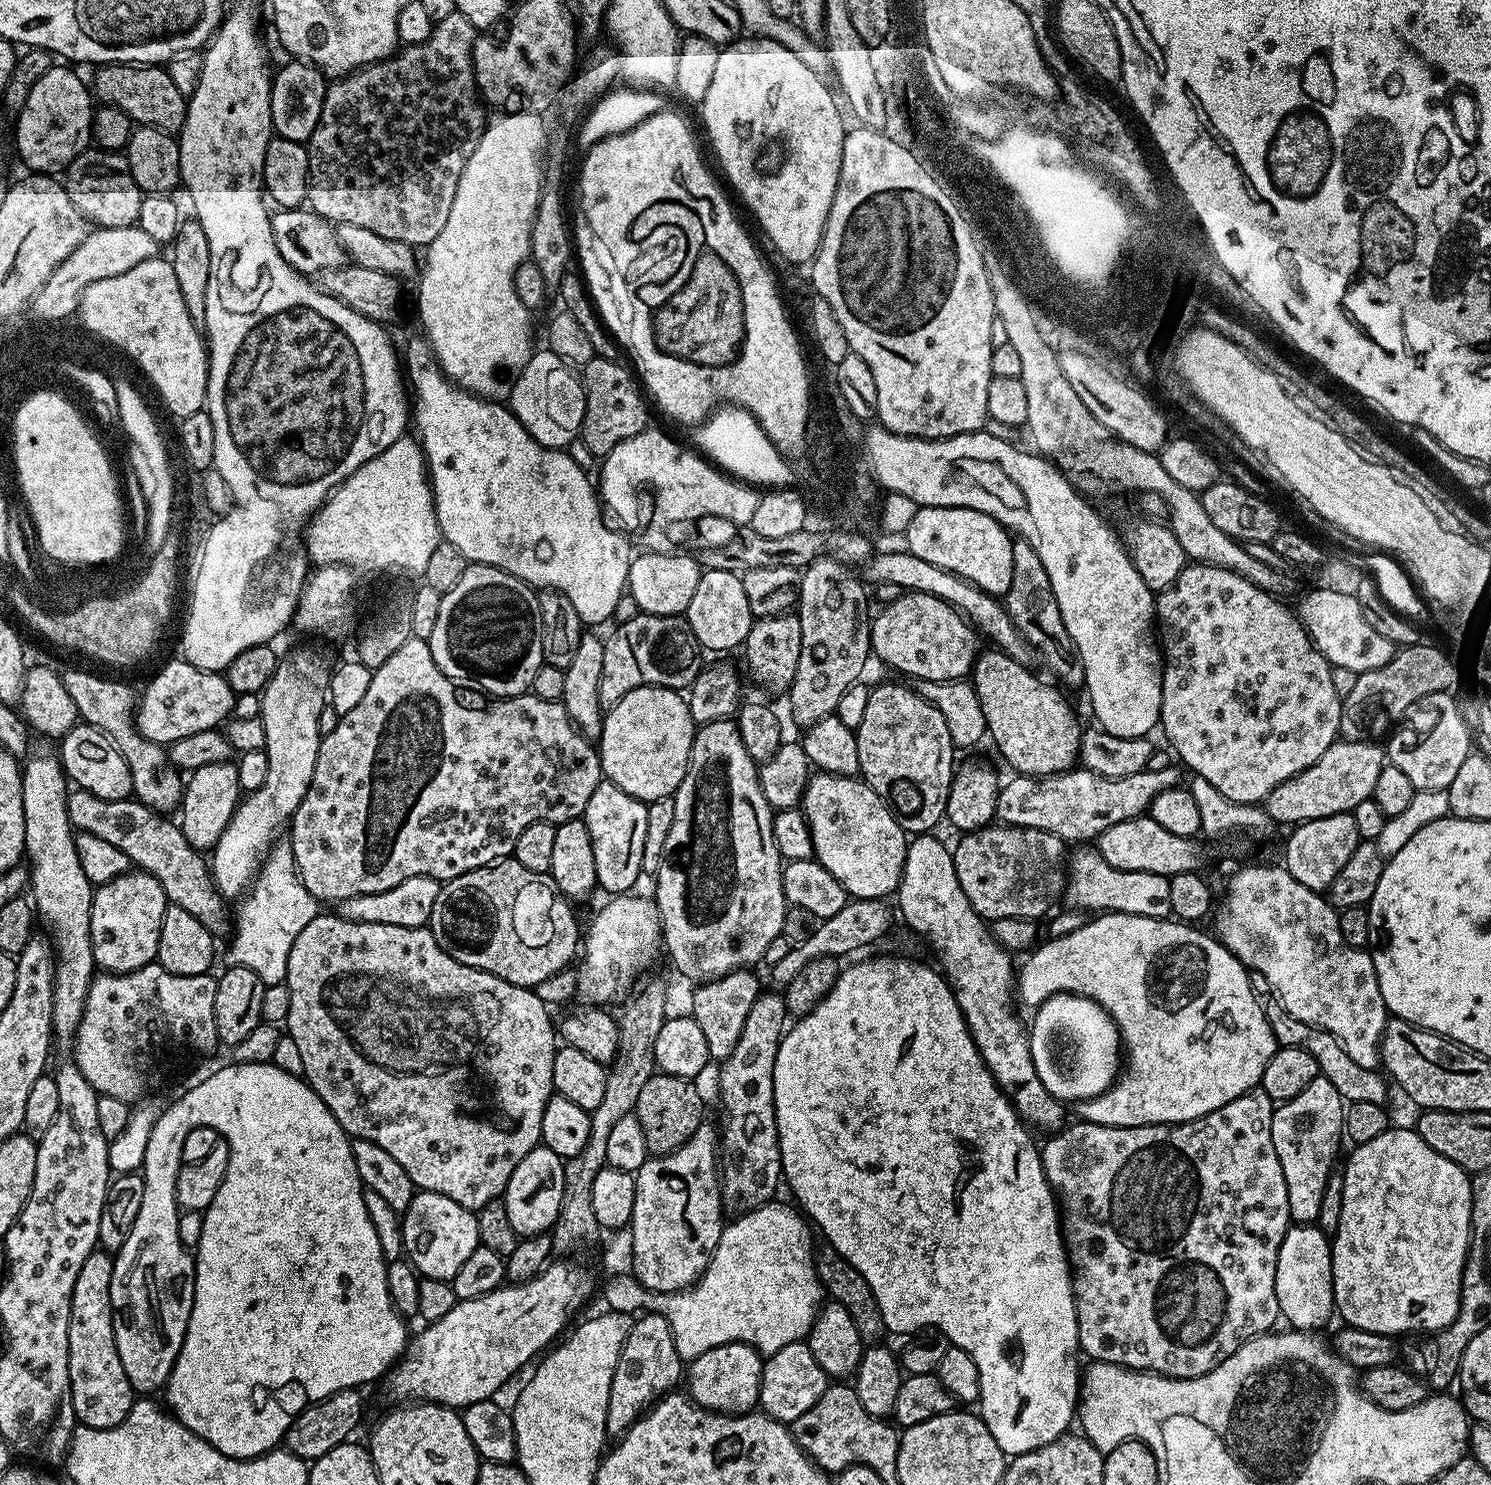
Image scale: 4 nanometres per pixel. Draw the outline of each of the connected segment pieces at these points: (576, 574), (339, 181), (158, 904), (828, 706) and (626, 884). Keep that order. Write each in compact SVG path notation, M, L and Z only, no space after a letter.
M419 339L410 341L405 352L403 349L402 364L406 369L407 383L410 385L410 416L414 421L414 428L416 424L417 433L415 432L415 435L418 437L424 458L428 461L432 500L436 503L436 517L441 537L447 543L458 546L458 550L462 550L465 558L473 564L489 564L502 569L503 572L509 572L511 576L517 576L525 584L533 585L540 590L560 592L566 598L570 598L570 606L574 606L574 610L585 625L609 623L613 619L614 608L618 605L620 596L626 592L628 571L632 565L634 549L628 545L627 538L629 537L623 531L615 532L614 529L604 525L605 513L602 511L602 501L594 487L593 477L584 472L582 466L578 466L578 462L574 462L574 458L569 456L567 451L547 448L539 444L526 430L526 426L518 422L511 407L495 400L484 400L481 396L473 396L471 392L466 392L457 384L452 383L437 364L436 356L431 346L428 345L427 339Z
M455 11L435 21L430 38L419 45L424 64L412 64L413 49L404 46L387 60L363 65L328 84L318 126L314 126L314 134L306 141L306 204L311 211L333 225L362 226L394 242L426 246L438 238L446 218L450 218L462 170L470 154L474 154L486 123L486 108L476 91L472 65L472 48L477 39L478 30L470 18Z
M130 870L118 878L99 885L92 893L90 910L90 942L97 969L108 974L137 972L142 966L153 963L158 954L158 938L162 934L162 918L168 909L168 895L164 887L148 872Z
M825 554L803 569L800 577L802 654L798 654L798 670L794 670L794 682L786 693L786 699L792 703L792 720L800 730L833 715L842 694L863 677L860 675L868 664L868 656L870 660L870 596L864 593L861 577L852 572L856 573L848 564Z
M604 778L598 786L594 786L594 794L590 794L590 802L586 802L586 810L582 817L586 830L590 834L590 846L594 850L594 870L597 885L605 888L608 894L628 894L633 891L636 879L642 876L642 846L646 846L646 814L648 804L645 801L626 794L613 780Z

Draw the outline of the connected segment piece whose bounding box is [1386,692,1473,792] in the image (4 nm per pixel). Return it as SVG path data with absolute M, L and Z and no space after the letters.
M1448 692L1431 696L1433 710L1440 713L1437 714L1432 729L1421 740L1408 740L1406 733L1396 732L1392 741L1386 744L1387 759L1394 766L1398 766L1398 770L1402 770L1402 774L1406 774L1406 778L1410 778L1412 785L1421 792L1446 790L1450 782L1454 782L1462 762L1466 762L1466 758L1473 751L1472 736L1468 733L1471 732L1470 726L1464 720L1461 705L1456 705L1450 697Z

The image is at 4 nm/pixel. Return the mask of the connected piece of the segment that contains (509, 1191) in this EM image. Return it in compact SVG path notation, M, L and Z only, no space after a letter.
M532 1148L530 1154L526 1154L526 1158L514 1166L514 1174L510 1174L510 1182L504 1187L502 1199L517 1237L537 1236L556 1225L558 1210L562 1206L563 1185L564 1160L549 1148Z

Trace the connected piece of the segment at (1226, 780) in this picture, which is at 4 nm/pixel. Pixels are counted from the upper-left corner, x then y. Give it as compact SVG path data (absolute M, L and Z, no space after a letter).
M1195 562L1185 563L1183 570L1178 574L1178 578L1169 586L1164 588L1162 591L1155 593L1154 596L1154 620L1158 625L1158 640L1162 645L1162 663L1164 666L1164 681L1162 682L1162 710L1160 711L1160 722L1159 727L1164 728L1164 736L1172 743L1174 751L1180 755L1179 763L1183 765L1185 769L1189 768L1190 773L1202 778L1206 778L1206 781L1210 782L1216 790L1220 791L1222 795L1232 803L1236 804L1252 804L1259 805L1265 798L1270 794L1270 790L1274 790L1274 786L1278 786L1282 782L1286 782L1286 778L1294 778L1294 774L1298 774L1302 770L1306 770L1306 766L1314 766L1314 762L1318 762L1318 758L1322 758L1322 754L1326 754L1326 750L1331 744L1336 743L1340 736L1340 710L1342 707L1342 697L1337 694L1334 690L1334 682L1332 681L1332 670L1333 667L1329 664L1327 658L1318 651L1312 640L1308 637L1308 632L1304 628L1303 624L1300 623L1300 617L1295 611L1292 612L1287 608L1286 605L1280 601L1271 592L1264 592L1261 588L1256 586L1254 582L1250 582L1246 578L1239 576L1237 572L1231 572L1225 568L1219 568L1218 566L1210 566L1209 564L1197 564Z

